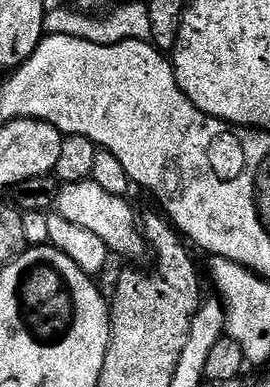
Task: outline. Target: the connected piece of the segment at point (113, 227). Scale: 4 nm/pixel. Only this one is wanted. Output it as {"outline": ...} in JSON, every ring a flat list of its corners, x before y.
{"outline":[[87,178,78,183,61,183,58,186,55,214,67,221,75,221,75,225,83,225,83,229,91,229,99,241,109,246,114,256,137,255,141,250,146,250,147,244,139,215,137,219,129,201,120,195,107,193,107,189,95,185,92,178]]}

